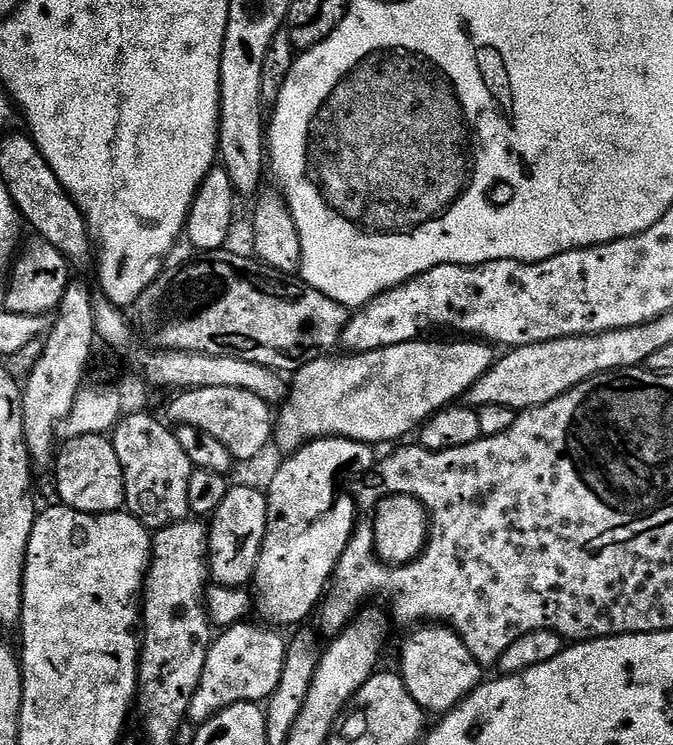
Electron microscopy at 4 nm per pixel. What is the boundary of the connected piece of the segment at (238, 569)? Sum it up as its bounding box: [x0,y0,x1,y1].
[206,487,268,589]

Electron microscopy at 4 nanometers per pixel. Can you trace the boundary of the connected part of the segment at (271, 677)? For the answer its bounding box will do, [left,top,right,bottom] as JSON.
[187,622,290,722]

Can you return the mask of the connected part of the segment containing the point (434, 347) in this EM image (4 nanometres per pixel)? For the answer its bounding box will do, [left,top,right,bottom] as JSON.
[275,338,493,454]

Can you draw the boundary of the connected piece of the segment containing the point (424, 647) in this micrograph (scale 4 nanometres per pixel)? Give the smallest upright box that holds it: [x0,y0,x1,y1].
[398,626,485,713]

